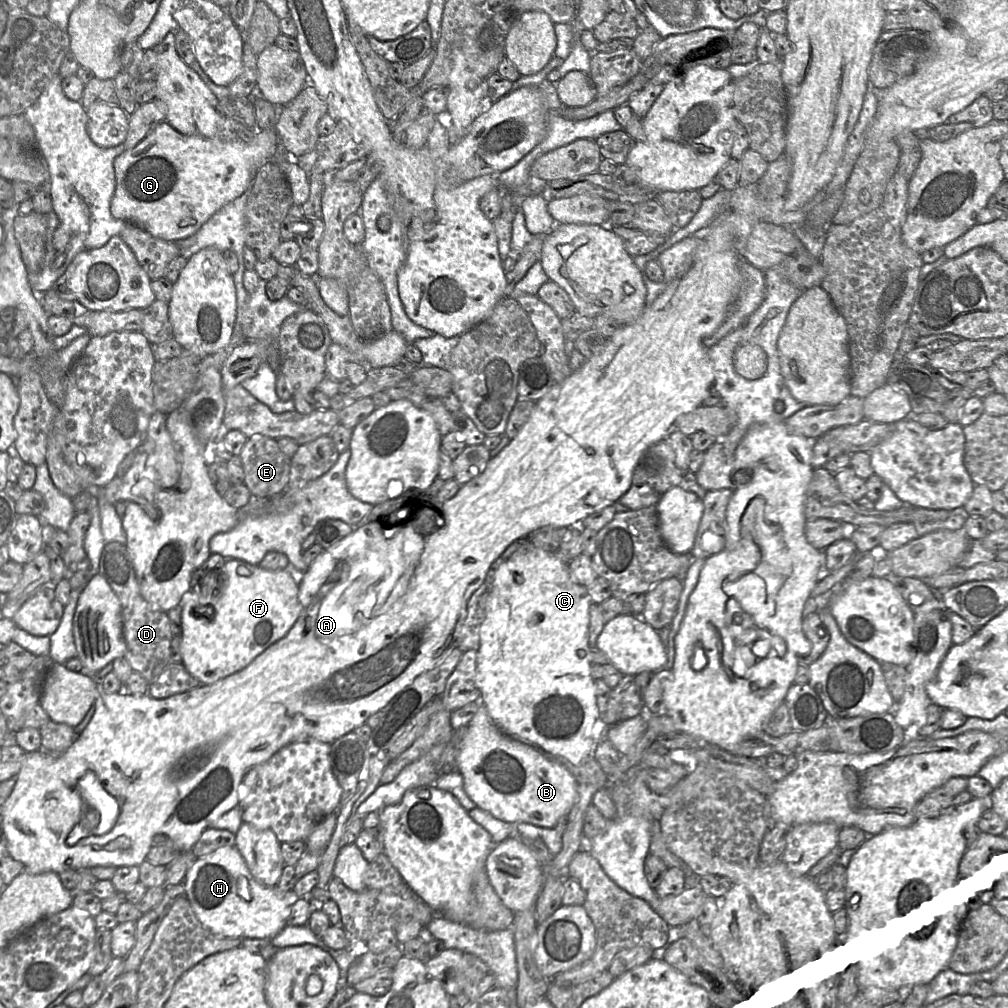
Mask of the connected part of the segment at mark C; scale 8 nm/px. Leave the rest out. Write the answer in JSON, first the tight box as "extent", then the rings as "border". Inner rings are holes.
{"extent":[476,547,601,766],"border":[[[533,547],[525,552],[516,552],[508,560],[501,563],[495,570],[490,594],[485,609],[485,618],[480,627],[480,643],[476,651],[476,687],[492,721],[510,738],[534,746],[551,758],[565,758],[575,766],[585,764],[594,758],[597,744],[593,739],[593,728],[601,718],[596,701],[596,688],[591,675],[591,653],[589,649],[590,606],[592,600],[588,590],[577,583],[569,571],[569,563],[565,563],[555,553]],[[533,615],[541,615],[542,620],[537,625],[530,625]]]}

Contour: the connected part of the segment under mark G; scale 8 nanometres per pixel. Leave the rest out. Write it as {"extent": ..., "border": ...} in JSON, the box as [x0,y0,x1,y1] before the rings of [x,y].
{"extent":[110,121,277,241],"border":[[[161,121],[134,148],[125,150],[115,158],[116,188],[110,202],[110,212],[114,218],[133,223],[155,238],[168,241],[188,238],[224,205],[250,188],[259,168],[273,159],[277,140],[276,130],[258,130],[249,142],[188,136],[176,131],[166,121]]]}

